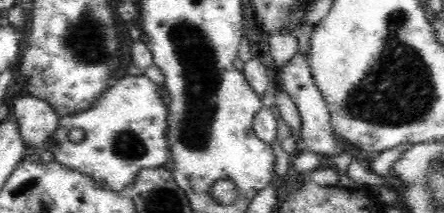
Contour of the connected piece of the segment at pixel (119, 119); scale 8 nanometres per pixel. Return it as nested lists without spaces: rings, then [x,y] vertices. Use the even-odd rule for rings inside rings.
[[[122,73],[90,109],[62,116],[44,148],[58,163],[91,177],[104,189],[126,193],[141,170],[169,163],[170,152],[165,140],[167,111],[160,87],[150,78]],[[75,127],[85,133],[84,139],[77,143],[68,137],[70,129]]]

